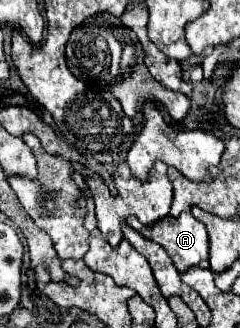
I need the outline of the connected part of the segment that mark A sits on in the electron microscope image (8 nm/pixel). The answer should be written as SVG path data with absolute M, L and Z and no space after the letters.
M184 211L180 217L170 217L170 215L168 215L168 217L164 217L162 221L150 225L150 227L142 225L138 219L134 219L134 215L130 215L130 217L126 219L126 223L128 223L132 229L136 229L138 233L142 233L146 239L162 245L164 251L170 255L174 267L176 267L180 273L184 273L186 269L190 269L190 267L194 267L194 265L204 267L204 269L208 267L208 233L206 233L204 223L200 223L198 219L194 219L190 211Z

